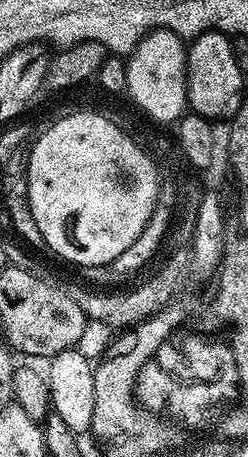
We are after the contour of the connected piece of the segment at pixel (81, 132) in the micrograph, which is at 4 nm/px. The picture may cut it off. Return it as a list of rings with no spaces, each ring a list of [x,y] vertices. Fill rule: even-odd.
[[[96,110],[78,111],[75,114],[67,115],[64,119],[58,119],[52,125],[50,130],[45,135],[37,137],[36,141],[32,143],[30,153],[26,158],[26,177],[28,180],[28,204],[30,212],[34,216],[34,221],[41,233],[42,240],[48,250],[52,249],[54,253],[60,258],[65,258],[68,262],[73,262],[76,266],[104,266],[104,268],[111,267],[114,260],[134,243],[146,228],[151,219],[151,214],[155,210],[157,196],[159,192],[159,184],[161,182],[161,175],[156,175],[156,166],[152,163],[153,155],[149,153],[145,147],[140,146],[131,139],[118,126],[112,122],[111,117],[104,112],[97,112]]]

